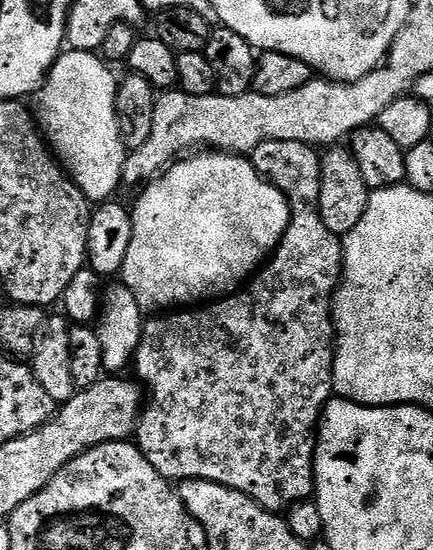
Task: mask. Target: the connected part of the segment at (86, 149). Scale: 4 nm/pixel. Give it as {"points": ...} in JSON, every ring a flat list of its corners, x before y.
{"points":[[68,50,60,54,54,66,48,71,43,86,34,96,35,103,33,102,38,126,49,140,52,152,57,153,71,180,78,185,81,193,89,201,110,200,114,196,111,194,117,189,120,190,123,166,129,154,123,143,123,134,119,128,119,118,115,108,117,75,110,70,114,71,98,54,90,51]]}

